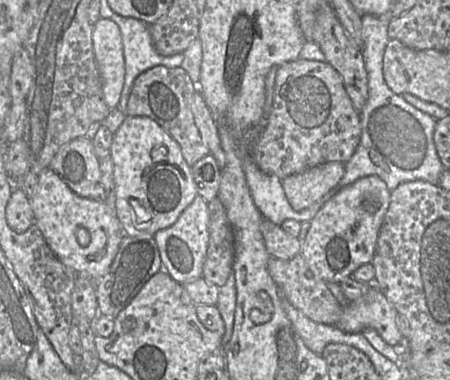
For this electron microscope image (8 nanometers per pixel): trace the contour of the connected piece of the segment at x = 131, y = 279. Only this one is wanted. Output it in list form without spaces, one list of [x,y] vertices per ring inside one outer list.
[[[125,235],[109,272],[96,282],[99,315],[109,318],[117,317],[144,284],[159,271],[164,271],[164,266],[154,237],[130,237]]]

